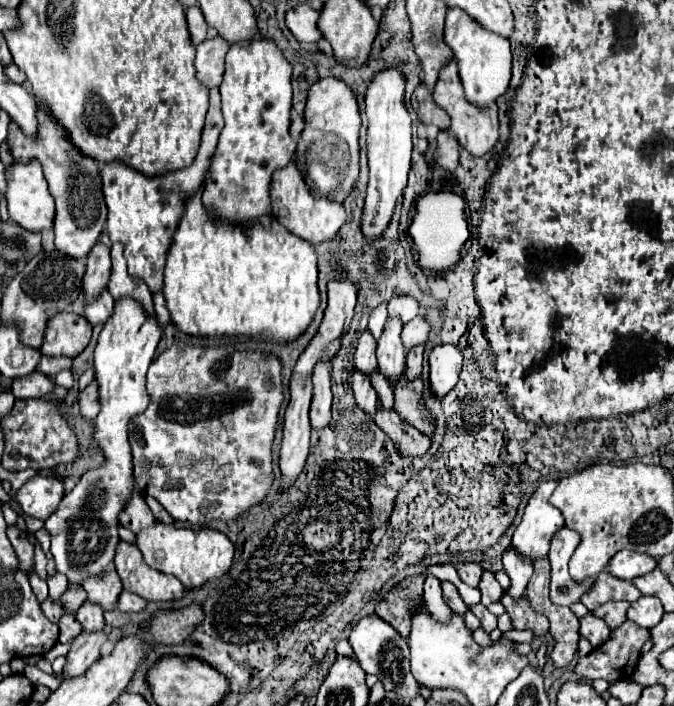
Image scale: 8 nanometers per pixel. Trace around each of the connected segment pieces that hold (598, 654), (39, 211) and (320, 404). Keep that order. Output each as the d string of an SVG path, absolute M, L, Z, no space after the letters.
M626 620L622 626L618 626L616 630L610 632L610 638L608 638L604 644L600 644L598 648L594 648L588 656L578 658L578 662L576 662L576 666L574 666L574 674L576 674L578 678L582 678L582 680L604 678L604 680L608 680L610 684L622 680L622 678L628 678L628 676L632 674L628 666L634 664L634 668L636 668L638 658L640 658L640 648L644 646L646 640L650 640L650 630L640 628L640 626L636 626L634 622Z
M30 160L26 164L12 162L6 166L6 198L8 198L8 210L10 218L20 224L26 230L32 232L42 232L42 230L52 230L52 220L54 220L54 198L48 192L48 184L42 172L42 164L38 160Z
M316 364L314 368L314 400L310 406L310 422L312 430L322 430L330 424L330 406L332 406L332 392L330 392L330 364Z

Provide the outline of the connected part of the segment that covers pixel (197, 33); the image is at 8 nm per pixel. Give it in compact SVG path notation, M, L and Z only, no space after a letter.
M190 6L190 8L186 10L186 22L188 22L190 40L192 40L194 46L198 46L202 40L214 38L214 34L216 34L216 30L206 24L200 8L196 8L196 6Z

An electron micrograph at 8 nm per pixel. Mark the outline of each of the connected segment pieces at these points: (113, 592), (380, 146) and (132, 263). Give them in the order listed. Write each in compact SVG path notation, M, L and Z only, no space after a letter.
M110 568L102 578L90 578L84 582L84 590L86 590L86 600L92 604L102 606L102 610L110 612L116 608L116 600L122 592L122 584L120 578L116 574L114 568Z
M384 70L372 78L366 92L366 116L368 116L366 148L368 148L370 180L368 180L368 190L366 190L366 200L360 220L360 232L364 236L364 244L374 246L388 228L398 200L404 196L406 176L410 170L412 130L410 130L410 116L404 108L402 72Z
M212 88L206 126L202 130L202 144L192 166L178 172L168 172L166 176L158 176L158 178L146 178L140 172L134 172L132 168L126 168L120 162L100 166L102 192L108 206L108 220L106 220L108 236L112 242L124 244L124 256L128 262L130 276L138 276L140 280L144 280L152 294L162 292L166 252L170 250L172 236L178 230L182 212L186 210L186 200L190 200L202 186L202 180L206 176L204 172L210 166L222 126L224 120L220 110L220 94L218 88Z

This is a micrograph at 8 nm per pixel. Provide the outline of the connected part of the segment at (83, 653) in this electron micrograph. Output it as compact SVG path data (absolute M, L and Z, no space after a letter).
M94 632L94 634L80 634L76 636L70 652L66 654L66 666L62 672L64 680L72 680L74 676L82 676L94 660L100 660L100 646L106 640L106 632Z

